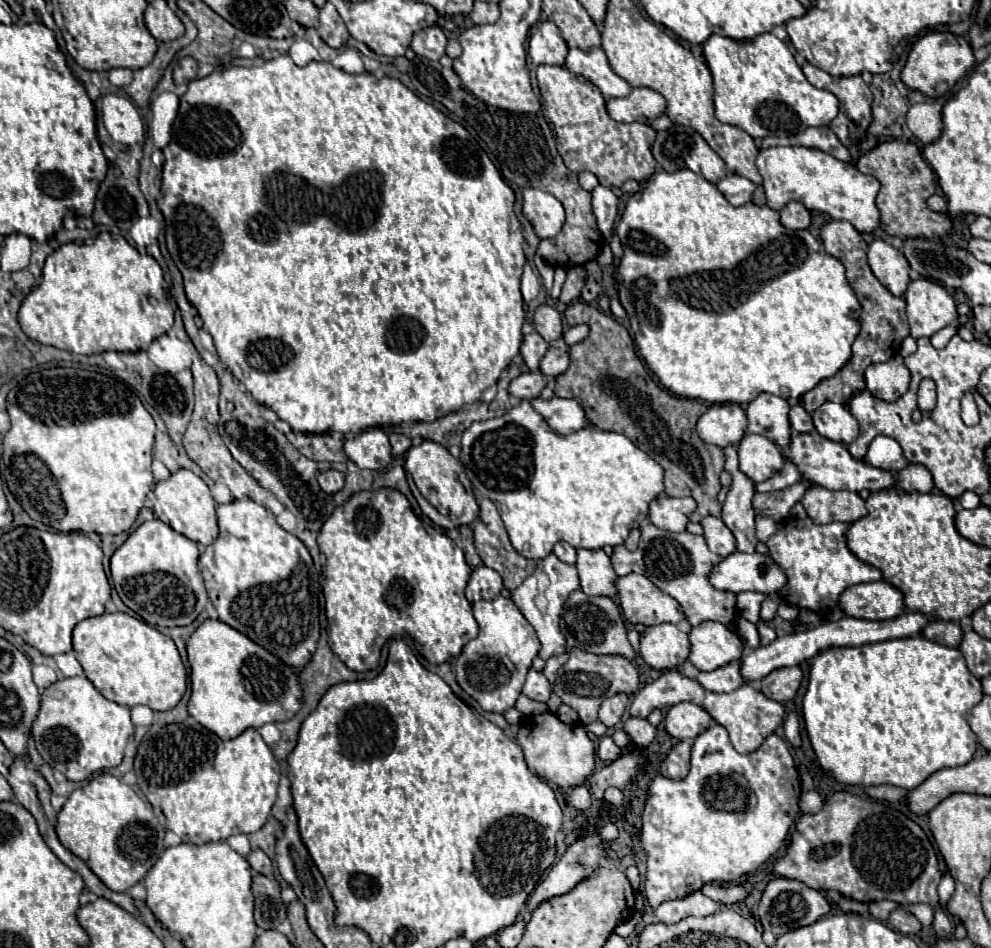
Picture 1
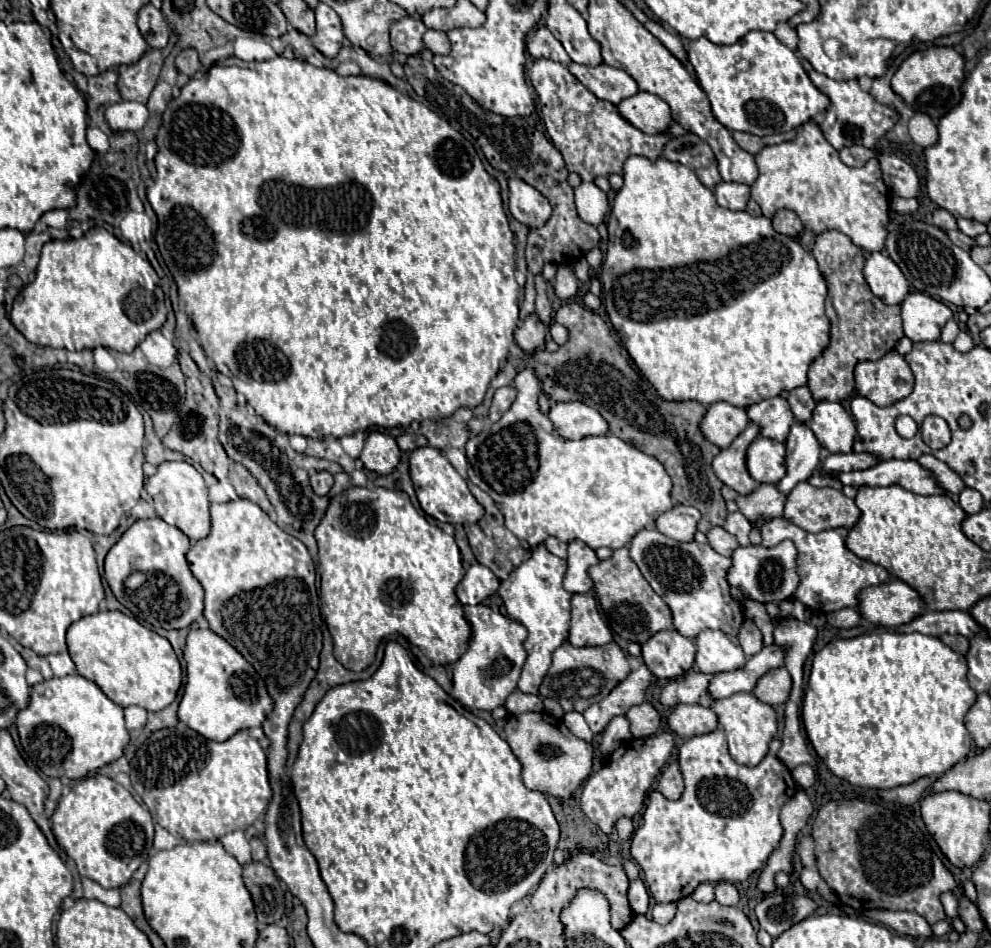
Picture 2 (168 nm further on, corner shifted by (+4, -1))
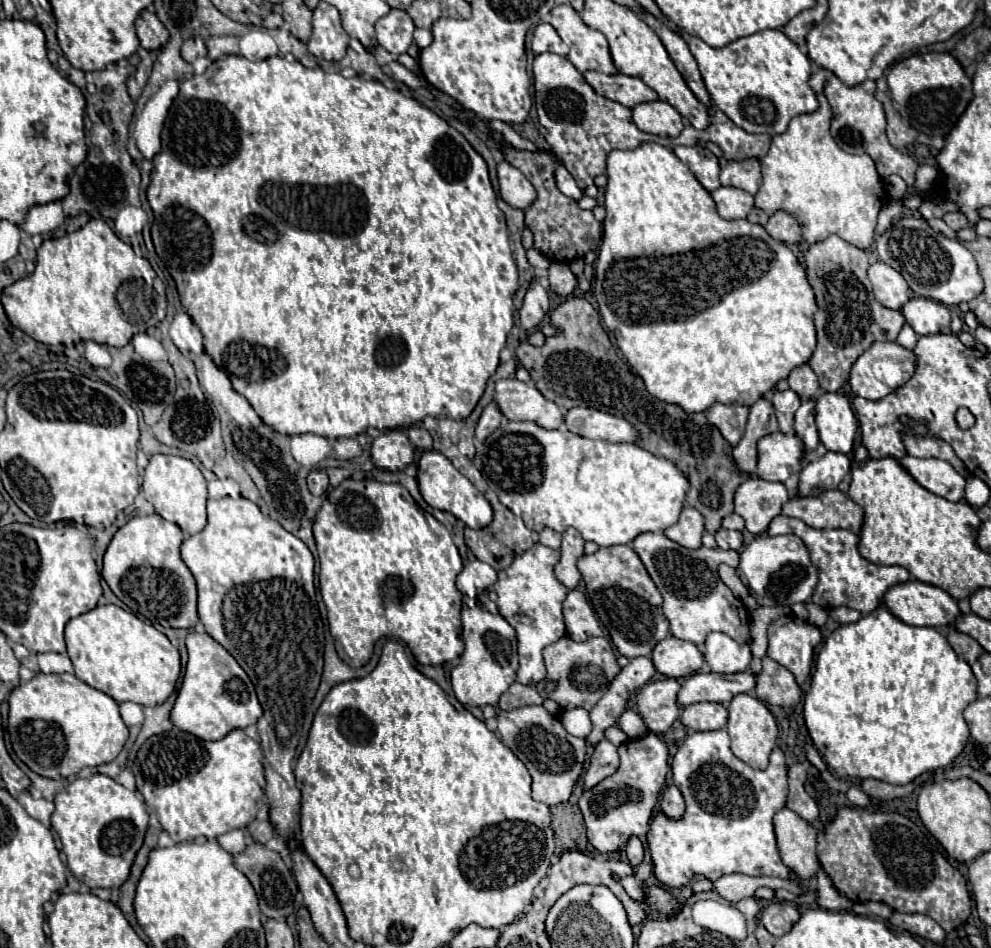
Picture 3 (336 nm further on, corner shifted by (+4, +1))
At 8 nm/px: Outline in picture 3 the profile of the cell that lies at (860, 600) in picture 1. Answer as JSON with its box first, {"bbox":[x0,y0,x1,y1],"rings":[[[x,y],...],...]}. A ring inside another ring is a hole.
{"bbox":[884,580,962,628],"rings":[[[908,580],[904,584],[896,584],[894,588],[890,588],[884,596],[884,604],[888,606],[888,610],[900,618],[906,624],[912,626],[932,626],[932,628],[946,628],[952,626],[954,620],[962,614],[960,608],[956,606],[956,600],[942,588],[932,586],[932,584],[924,584],[918,580]]]}

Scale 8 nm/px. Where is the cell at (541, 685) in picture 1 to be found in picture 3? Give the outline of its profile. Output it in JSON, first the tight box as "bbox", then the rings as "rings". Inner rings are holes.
{"bbox":[494,542,568,686],"rings":[[[536,542],[530,550],[518,554],[512,564],[498,572],[498,580],[494,584],[498,600],[498,612],[514,626],[518,638],[518,682],[534,686],[546,676],[542,650],[552,642],[560,640],[564,630],[562,620],[562,600],[568,594],[568,588],[554,576],[554,564],[560,560],[560,552],[546,548],[544,544]]]}

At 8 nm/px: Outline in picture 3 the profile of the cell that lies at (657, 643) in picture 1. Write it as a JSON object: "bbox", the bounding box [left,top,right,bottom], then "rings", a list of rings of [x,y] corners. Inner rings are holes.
{"bbox":[652,636,704,678],"rings":[[[668,636],[656,644],[652,662],[656,670],[668,678],[686,678],[702,670],[704,654],[696,644]]]}

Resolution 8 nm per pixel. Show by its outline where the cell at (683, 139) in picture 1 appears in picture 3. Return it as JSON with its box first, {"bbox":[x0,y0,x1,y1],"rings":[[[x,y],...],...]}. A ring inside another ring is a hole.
{"bbox":[672,146,720,192],"rings":[[[674,146],[672,150],[708,192],[714,192],[720,186],[720,164],[708,148],[700,150],[700,146]]]}

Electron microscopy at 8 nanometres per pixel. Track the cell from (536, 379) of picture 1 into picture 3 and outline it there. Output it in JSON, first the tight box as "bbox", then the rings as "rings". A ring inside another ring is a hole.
{"bbox":[476,402,502,440],"rings":[[[492,402],[484,408],[480,420],[478,420],[478,426],[476,426],[476,440],[486,440],[502,422],[502,414],[498,410],[498,406]]]}

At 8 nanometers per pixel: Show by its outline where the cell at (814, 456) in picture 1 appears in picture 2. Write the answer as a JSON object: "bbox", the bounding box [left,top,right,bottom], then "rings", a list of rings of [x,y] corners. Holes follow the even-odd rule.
{"bbox":[820,460,944,494],"rings":[[[886,460],[878,462],[868,470],[828,474],[820,470],[822,476],[832,476],[842,482],[842,486],[892,486],[898,484],[914,494],[944,494],[944,490],[934,482],[934,476],[924,470],[916,460]]]}

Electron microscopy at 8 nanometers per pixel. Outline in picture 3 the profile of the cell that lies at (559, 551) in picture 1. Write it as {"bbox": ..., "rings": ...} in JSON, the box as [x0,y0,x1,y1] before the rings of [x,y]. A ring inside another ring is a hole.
{"bbox":[538,528,562,550],"rings":[[[544,528],[538,536],[540,536],[540,540],[538,540],[540,544],[550,546],[550,548],[554,548],[554,550],[558,550],[558,548],[560,548],[560,538],[562,538],[562,536],[560,536],[558,532],[554,532],[552,528]]]}

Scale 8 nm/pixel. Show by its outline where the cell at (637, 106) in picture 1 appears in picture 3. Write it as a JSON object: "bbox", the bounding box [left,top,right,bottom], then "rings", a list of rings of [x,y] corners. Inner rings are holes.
{"bbox":[632,100,684,138],"rings":[[[662,100],[638,104],[632,108],[632,114],[634,114],[636,126],[654,136],[676,138],[684,128],[682,116],[668,102],[662,102]]]}

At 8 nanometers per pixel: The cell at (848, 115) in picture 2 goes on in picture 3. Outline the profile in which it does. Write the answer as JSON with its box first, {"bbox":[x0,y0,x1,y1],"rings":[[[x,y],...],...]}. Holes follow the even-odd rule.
{"bbox":[824,76,918,186],"rings":[[[832,76],[824,88],[824,94],[830,102],[830,108],[832,108],[832,126],[830,126],[830,132],[832,132],[832,138],[834,142],[848,154],[868,154],[874,164],[876,164],[876,170],[878,174],[882,176],[882,180],[888,180],[890,174],[898,174],[908,186],[914,184],[914,174],[916,174],[916,168],[918,168],[918,162],[908,156],[908,154],[902,154],[900,150],[896,150],[888,138],[886,138],[886,116],[884,116],[884,108],[882,108],[882,102],[878,102],[872,94],[868,94],[862,86],[846,86],[842,84],[836,76]]]}

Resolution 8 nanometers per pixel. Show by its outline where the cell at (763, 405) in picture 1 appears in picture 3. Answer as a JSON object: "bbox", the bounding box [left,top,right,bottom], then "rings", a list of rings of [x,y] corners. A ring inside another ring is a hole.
{"bbox":[772,390,800,432],"rings":[[[774,390],[772,394],[772,404],[776,408],[780,432],[794,432],[794,412],[800,406],[800,396],[794,390]]]}

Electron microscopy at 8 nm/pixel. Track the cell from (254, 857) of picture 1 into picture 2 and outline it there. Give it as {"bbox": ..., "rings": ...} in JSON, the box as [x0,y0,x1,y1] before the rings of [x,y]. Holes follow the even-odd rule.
{"bbox":[250,838,266,862],"rings":[[[252,838],[250,846],[252,846],[252,860],[254,862],[266,862],[266,846],[264,846],[264,842],[260,838]]]}

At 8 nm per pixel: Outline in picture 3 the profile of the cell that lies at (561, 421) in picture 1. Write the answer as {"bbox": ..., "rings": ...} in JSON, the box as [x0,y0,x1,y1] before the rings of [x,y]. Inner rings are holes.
{"bbox":[564,408,640,442],"rings":[[[594,408],[568,410],[564,424],[570,432],[584,438],[600,438],[606,442],[640,442],[640,432],[628,420]]]}

